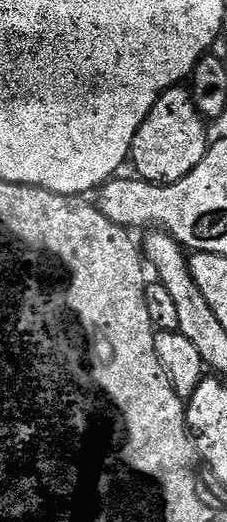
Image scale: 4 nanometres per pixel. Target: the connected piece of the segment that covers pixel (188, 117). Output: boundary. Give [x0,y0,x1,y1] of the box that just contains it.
[129,85,209,184]

